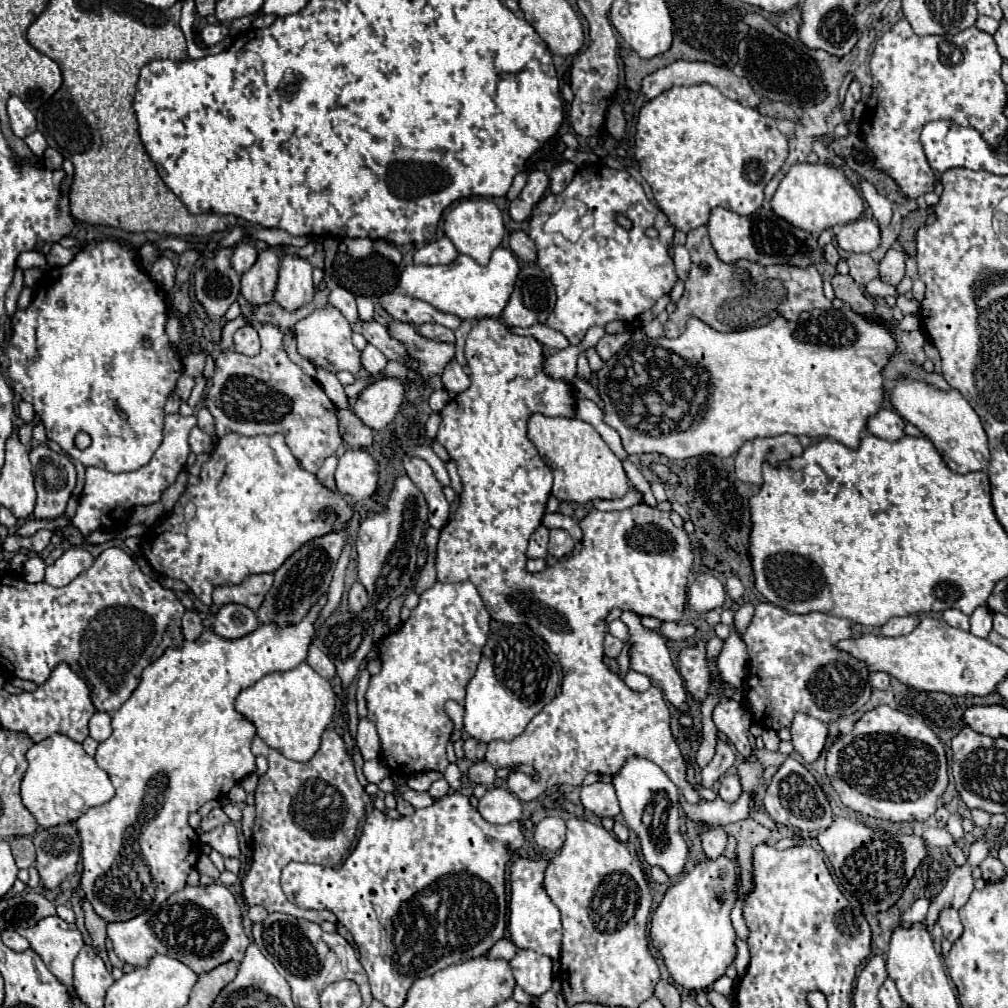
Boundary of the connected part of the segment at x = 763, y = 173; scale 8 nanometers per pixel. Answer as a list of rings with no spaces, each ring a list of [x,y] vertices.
[[[702,83],[690,87],[670,87],[652,101],[646,101],[636,125],[636,159],[640,175],[652,187],[654,199],[668,221],[684,233],[706,225],[714,207],[730,209],[738,215],[754,213],[764,201],[764,187],[780,171],[788,157],[788,137],[776,127],[776,119],[760,115],[756,109],[726,99],[718,87]]]

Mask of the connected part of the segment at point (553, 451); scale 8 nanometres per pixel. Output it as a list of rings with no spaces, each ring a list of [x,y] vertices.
[[[534,413],[528,419],[528,439],[554,475],[552,495],[558,501],[588,503],[594,499],[620,499],[628,493],[628,477],[622,461],[610,451],[592,425],[576,417],[546,417]]]

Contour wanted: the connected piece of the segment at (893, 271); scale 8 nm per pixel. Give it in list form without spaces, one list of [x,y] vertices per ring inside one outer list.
[[[900,247],[888,249],[888,253],[880,261],[880,279],[888,285],[898,285],[904,277],[904,261],[906,253]]]

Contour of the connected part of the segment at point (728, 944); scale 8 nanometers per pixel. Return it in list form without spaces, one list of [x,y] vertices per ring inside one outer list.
[[[726,857],[698,863],[664,893],[650,923],[650,939],[664,959],[676,985],[688,991],[704,991],[736,957],[736,933],[730,923],[730,909],[736,901],[738,863]]]

